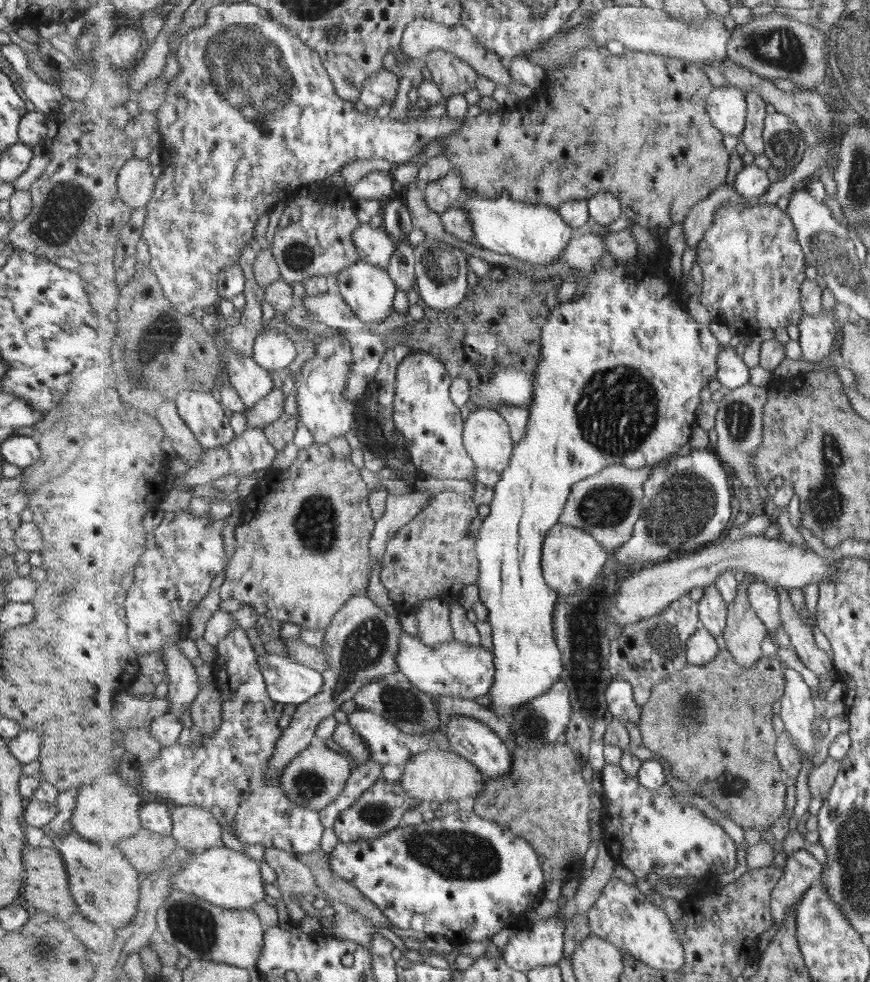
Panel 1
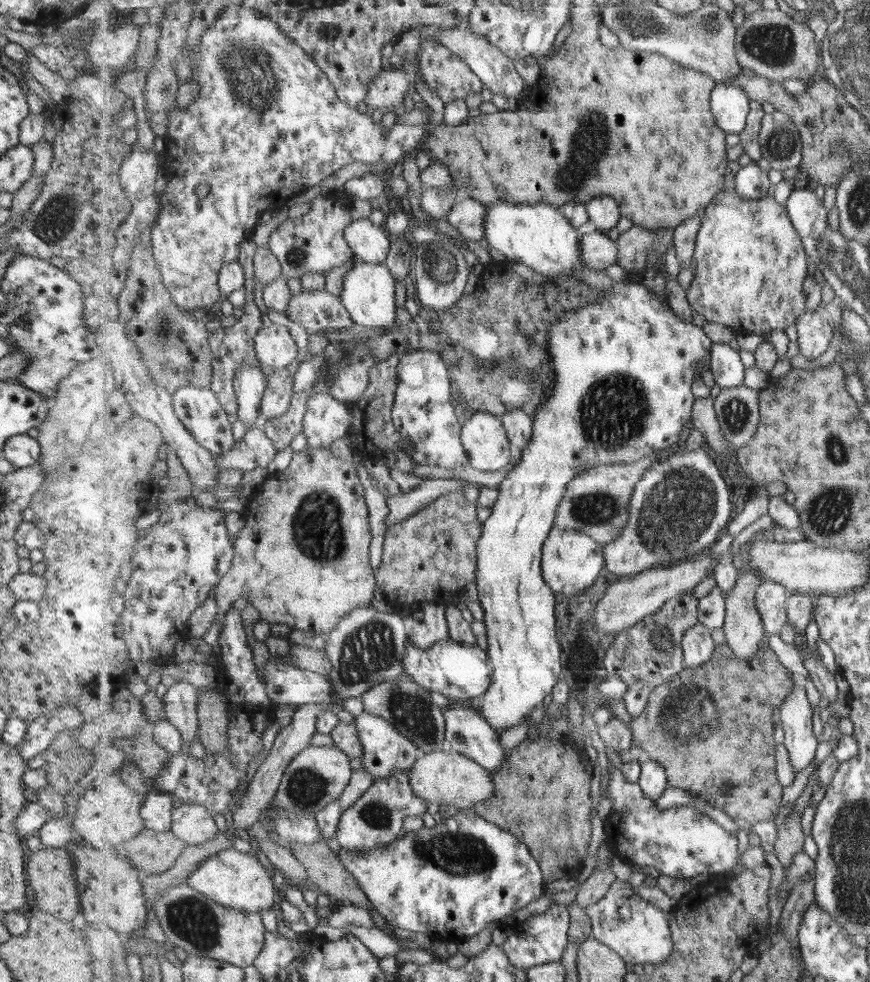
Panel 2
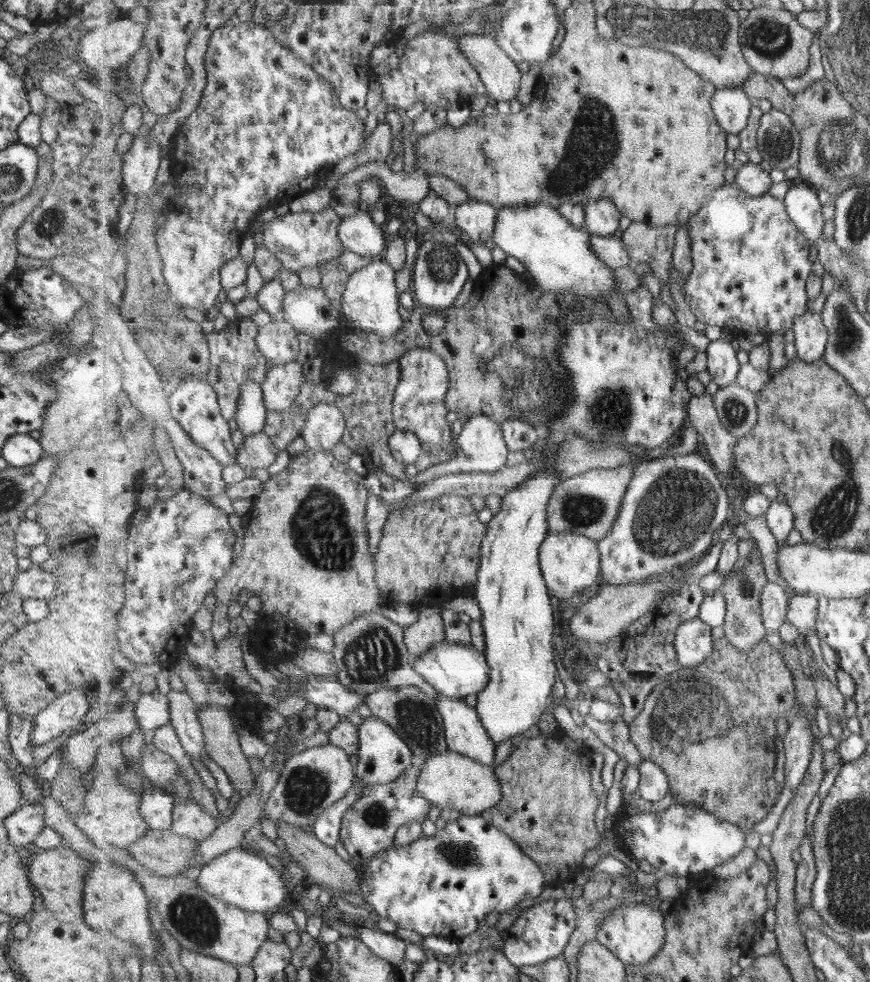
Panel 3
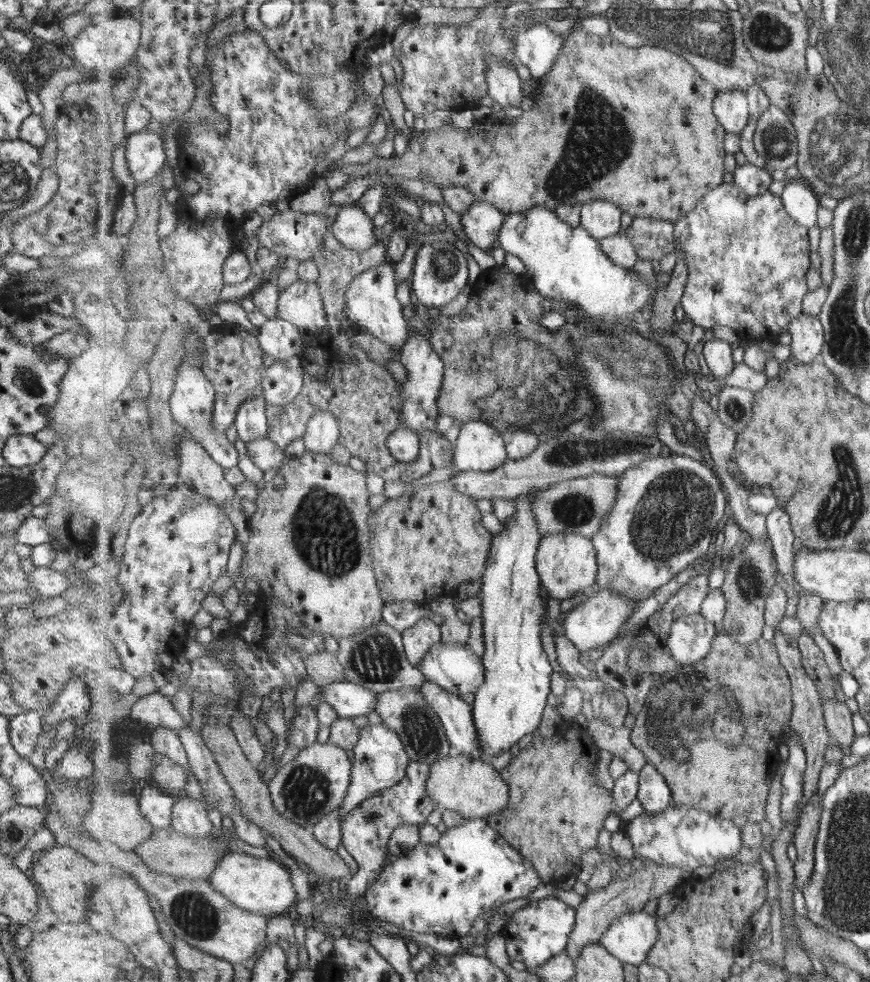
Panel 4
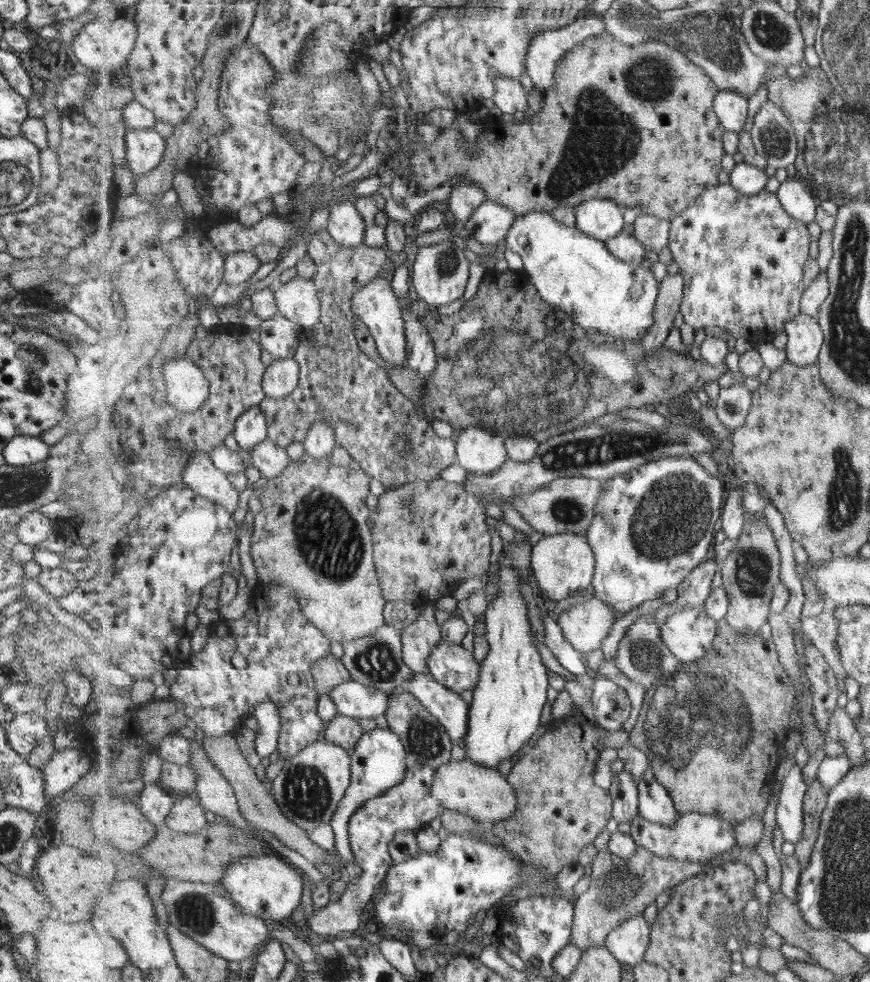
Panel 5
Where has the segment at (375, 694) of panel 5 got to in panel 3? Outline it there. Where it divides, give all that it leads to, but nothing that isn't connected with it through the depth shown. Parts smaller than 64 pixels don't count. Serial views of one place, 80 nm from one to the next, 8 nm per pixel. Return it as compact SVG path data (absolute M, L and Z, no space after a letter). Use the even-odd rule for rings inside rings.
M307 673L306 675L308 683L304 688L304 696L317 708L334 710L344 718L351 712L357 712L361 704L359 698L366 704L367 694L351 690L337 679Z

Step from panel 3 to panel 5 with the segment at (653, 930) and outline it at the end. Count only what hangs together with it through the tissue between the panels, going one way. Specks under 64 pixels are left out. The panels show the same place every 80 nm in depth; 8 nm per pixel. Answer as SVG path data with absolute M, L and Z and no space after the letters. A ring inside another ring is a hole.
M645 916L625 920L607 938L605 947L621 964L637 966L646 960L651 928Z

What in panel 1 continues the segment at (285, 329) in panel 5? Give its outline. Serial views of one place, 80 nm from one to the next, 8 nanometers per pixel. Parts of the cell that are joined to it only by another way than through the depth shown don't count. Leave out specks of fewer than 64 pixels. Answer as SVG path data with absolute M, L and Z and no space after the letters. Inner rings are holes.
M266 327L256 338L253 356L262 367L272 373L287 368L297 358L298 350L299 347L287 335L276 328Z

